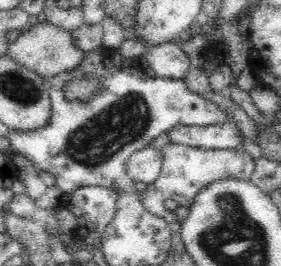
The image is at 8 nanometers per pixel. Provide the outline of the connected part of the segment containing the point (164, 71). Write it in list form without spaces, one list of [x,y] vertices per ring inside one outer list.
[[[172,42],[152,46],[144,56],[146,64],[154,69],[160,79],[184,79],[190,67],[186,54]]]

